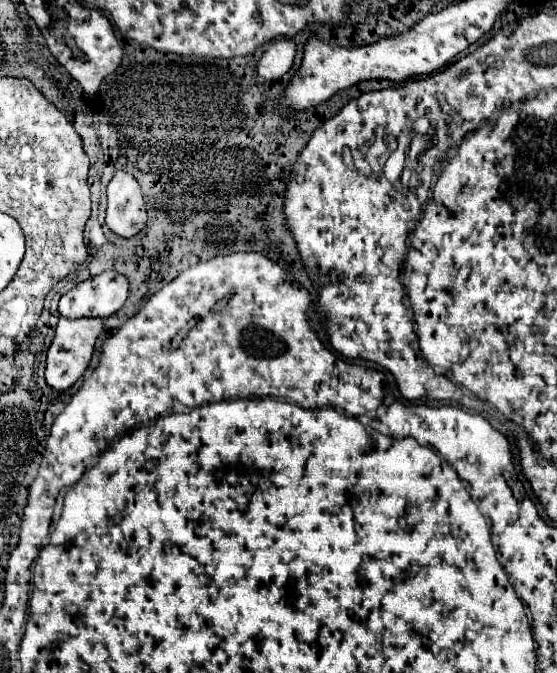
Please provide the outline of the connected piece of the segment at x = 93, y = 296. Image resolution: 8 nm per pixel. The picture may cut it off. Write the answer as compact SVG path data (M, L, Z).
M105 271L79 283L59 299L59 313L65 319L109 317L119 311L127 299L129 283L117 271Z

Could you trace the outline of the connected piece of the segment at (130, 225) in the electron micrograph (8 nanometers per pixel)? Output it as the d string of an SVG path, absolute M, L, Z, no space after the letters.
M117 171L107 187L107 227L123 237L135 237L147 223L145 201L139 183L125 171Z

